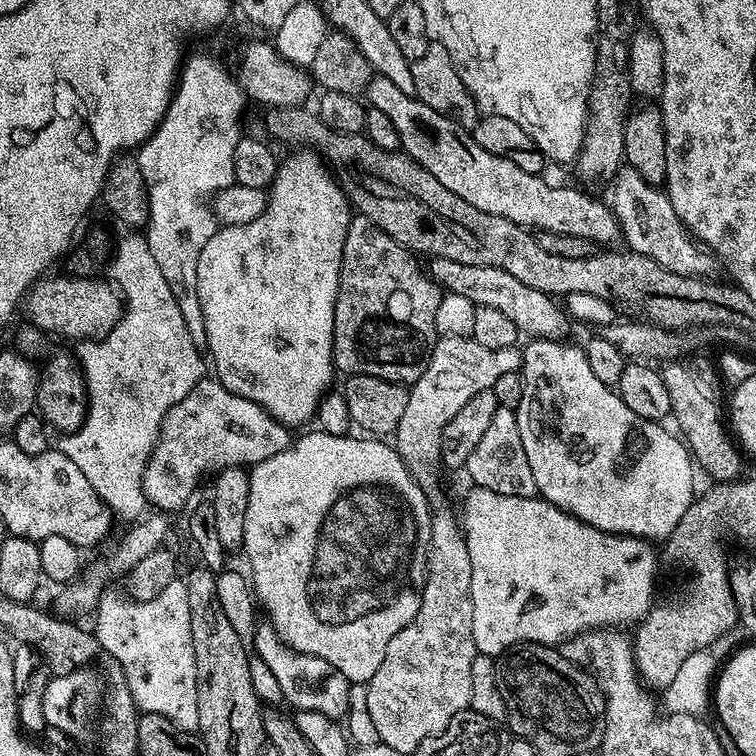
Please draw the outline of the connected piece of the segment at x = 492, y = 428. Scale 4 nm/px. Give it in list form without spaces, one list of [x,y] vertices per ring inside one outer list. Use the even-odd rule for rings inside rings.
[[[497,406],[494,419],[478,441],[478,446],[470,453],[466,473],[471,483],[478,488],[494,490],[494,494],[510,494],[514,498],[530,498],[537,495],[534,470],[526,462],[526,450],[522,450],[522,434],[518,434],[518,418],[515,408]]]

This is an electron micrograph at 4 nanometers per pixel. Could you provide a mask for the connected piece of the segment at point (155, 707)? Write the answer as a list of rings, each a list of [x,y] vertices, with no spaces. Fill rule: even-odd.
[[[172,580],[162,594],[149,600],[137,600],[121,592],[105,590],[95,608],[94,631],[101,649],[122,666],[130,694],[134,694],[134,702],[141,713],[170,718],[183,732],[195,733],[200,727],[196,663],[184,580]]]

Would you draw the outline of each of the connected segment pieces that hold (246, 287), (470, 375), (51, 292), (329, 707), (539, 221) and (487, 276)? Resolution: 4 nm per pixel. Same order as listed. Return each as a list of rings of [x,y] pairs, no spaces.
[[[312,150],[293,152],[293,156],[279,161],[264,212],[254,222],[217,227],[210,242],[202,246],[196,287],[206,322],[206,352],[211,367],[216,367],[215,379],[226,390],[262,406],[275,420],[289,426],[311,421],[320,399],[333,387],[334,306],[342,246],[354,219],[347,196],[319,155]]]
[[[440,336],[428,357],[424,373],[408,388],[406,410],[402,410],[402,418],[394,433],[394,447],[402,462],[410,470],[410,474],[418,482],[418,486],[426,494],[428,505],[432,508],[430,522],[430,546],[428,547],[428,569],[424,572],[424,589],[420,591],[418,614],[390,638],[390,646],[386,646],[386,658],[382,658],[382,666],[374,670],[374,678],[370,678],[363,689],[366,707],[370,719],[377,730],[379,743],[405,754],[415,753],[416,747],[426,738],[436,736],[460,712],[470,708],[470,670],[474,667],[474,658],[478,655],[474,642],[474,606],[470,586],[472,585],[472,567],[470,566],[470,550],[466,546],[466,538],[461,521],[452,513],[452,506],[440,489],[440,476],[432,464],[439,465],[440,435],[446,430],[446,422],[474,398],[474,394],[482,394],[491,390],[494,382],[502,378],[502,374],[520,372],[522,368],[522,352],[519,347],[502,350],[486,350],[473,340],[471,336]]]
[[[45,275],[37,280],[28,289],[23,301],[22,312],[29,316],[31,323],[45,333],[57,332],[60,336],[69,336],[75,342],[83,342],[93,338],[99,338],[108,333],[120,320],[120,313],[124,310],[123,299],[115,287],[107,279],[88,280],[92,278],[80,278],[75,280],[72,276]]]
[[[260,622],[254,634],[254,652],[266,662],[268,669],[275,675],[285,701],[293,704],[299,711],[317,711],[331,718],[340,718],[347,713],[350,682],[326,658],[296,652],[280,639],[271,624]]]
[[[373,75],[362,96],[371,107],[382,110],[382,114],[394,122],[402,151],[470,206],[486,214],[498,214],[498,218],[506,218],[529,230],[574,234],[574,238],[586,238],[593,246],[612,246],[616,239],[621,239],[620,223],[605,201],[603,204],[595,200],[590,193],[583,192],[588,191],[583,187],[559,188],[556,184],[547,184],[543,175],[522,170],[514,166],[514,162],[482,150],[469,129],[438,114],[438,110],[430,110],[430,106],[415,95],[398,90],[390,78]]]
[[[433,256],[427,263],[428,275],[444,292],[462,294],[462,298],[470,298],[478,308],[490,306],[498,310],[514,322],[517,333],[524,335],[525,332],[525,337],[538,340],[564,340],[567,337],[570,318],[561,305],[542,290],[534,290],[534,286],[526,286],[526,282],[506,274],[506,270],[498,270],[494,266],[466,266],[466,262],[454,262],[454,258],[441,256]]]

